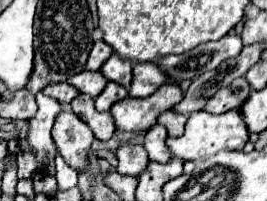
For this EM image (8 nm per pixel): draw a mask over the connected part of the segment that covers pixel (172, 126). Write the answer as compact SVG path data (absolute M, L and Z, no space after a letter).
M167 110L167 112L163 112L163 114L157 118L157 122L163 124L163 126L167 128L169 136L177 138L177 136L183 134L183 128L185 128L185 122L187 122L187 116L183 116L183 114L175 114L175 112Z

